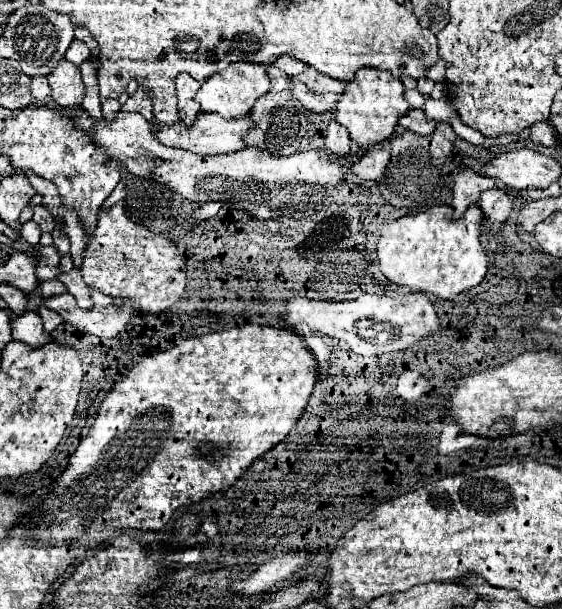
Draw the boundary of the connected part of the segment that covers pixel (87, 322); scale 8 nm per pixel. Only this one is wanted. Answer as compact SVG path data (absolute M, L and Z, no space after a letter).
M69 292L53 296L49 300L41 300L41 304L59 312L65 318L65 322L99 338L119 336L135 318L135 310L127 304L105 306L105 308L95 306L91 310L83 310L77 306L75 298Z

